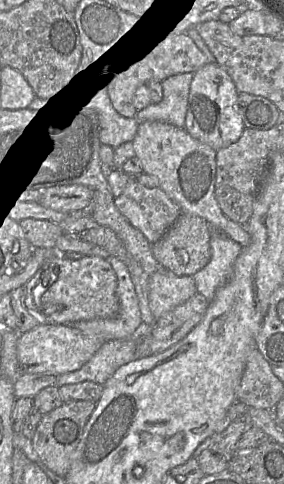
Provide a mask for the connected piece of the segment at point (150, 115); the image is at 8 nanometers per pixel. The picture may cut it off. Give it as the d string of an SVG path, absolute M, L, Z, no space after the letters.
M194 73L177 74L161 82L163 99L160 103L151 103L137 111L135 119L145 121L162 121L179 128L185 128L185 116L188 108L190 84Z

